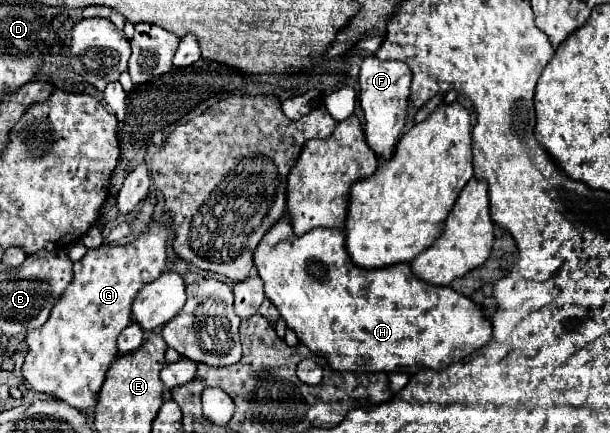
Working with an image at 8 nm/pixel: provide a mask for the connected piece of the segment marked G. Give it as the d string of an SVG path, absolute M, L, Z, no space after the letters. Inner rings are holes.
M149 223L147 231L137 241L129 245L103 245L99 249L89 249L87 255L73 265L73 281L65 289L63 297L55 303L47 325L31 329L27 333L29 351L21 373L29 381L33 391L47 393L79 411L89 409L97 403L105 373L117 357L117 337L131 323L131 303L135 299L135 293L139 293L143 285L155 281L155 277L161 275L167 263L167 235L169 229L165 227L165 223Z

